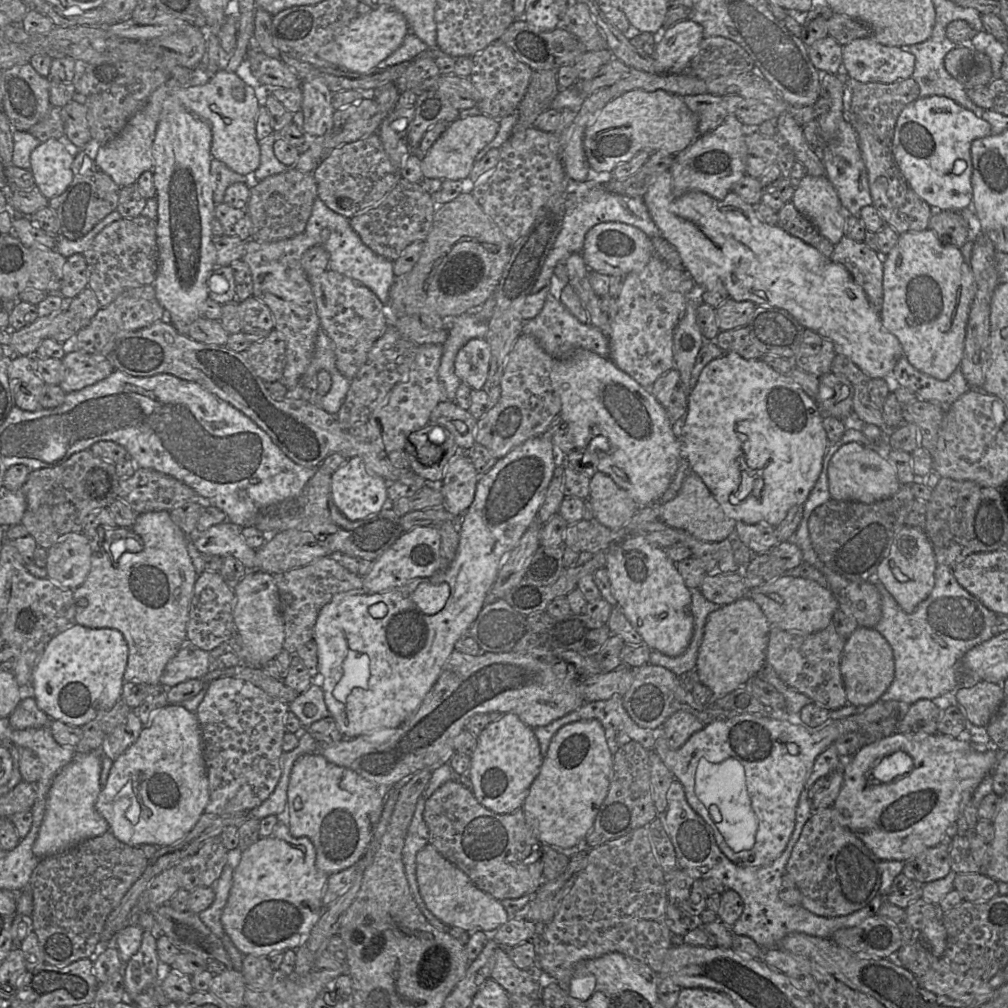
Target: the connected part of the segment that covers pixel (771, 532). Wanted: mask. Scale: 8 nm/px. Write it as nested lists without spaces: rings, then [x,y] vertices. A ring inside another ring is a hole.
[[[736,521],[734,534],[754,554],[767,553],[779,543],[775,527],[769,524],[746,524]]]

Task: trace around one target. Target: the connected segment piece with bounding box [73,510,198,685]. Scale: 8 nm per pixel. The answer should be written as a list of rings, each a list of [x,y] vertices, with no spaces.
[[[169,511],[138,514],[131,529],[142,540],[143,550],[140,552],[126,551],[117,562],[111,559],[105,549],[92,552],[90,572],[84,583],[73,590],[74,622],[88,628],[113,628],[120,631],[128,644],[125,682],[155,685],[160,684],[166,664],[187,642],[186,628],[198,575],[188,554],[187,536],[173,522]]]

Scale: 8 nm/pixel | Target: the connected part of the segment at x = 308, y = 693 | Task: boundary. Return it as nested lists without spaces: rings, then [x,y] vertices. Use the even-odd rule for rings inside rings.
[[[313,683],[289,704],[289,711],[297,716],[304,728],[330,716],[322,688]]]

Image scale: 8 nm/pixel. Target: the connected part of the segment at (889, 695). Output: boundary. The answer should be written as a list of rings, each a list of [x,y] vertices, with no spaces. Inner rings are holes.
[[[937,563],[935,584],[929,596],[922,601],[913,613],[904,612],[884,585],[878,580],[876,573],[867,580],[879,591],[881,599],[881,618],[875,629],[888,641],[894,656],[894,679],[881,696],[881,701],[899,701],[902,705],[911,706],[920,699],[945,700],[959,686],[962,674],[962,658],[971,648],[994,636],[994,624],[997,614],[987,609],[977,598],[965,590],[955,578],[952,569]]]

